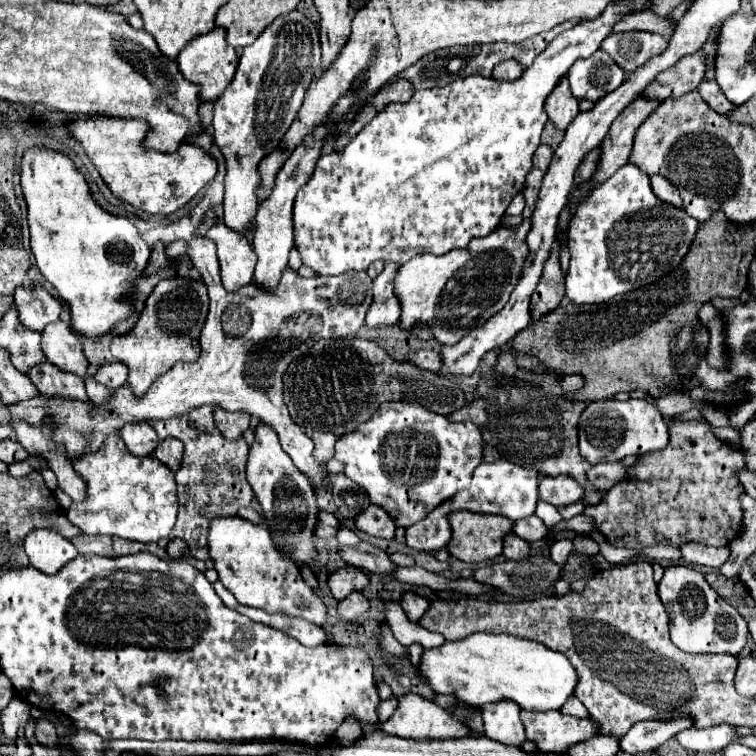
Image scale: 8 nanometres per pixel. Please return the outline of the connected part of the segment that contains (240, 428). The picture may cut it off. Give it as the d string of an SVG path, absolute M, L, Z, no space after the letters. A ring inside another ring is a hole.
M218 407L214 411L214 423L220 429L224 439L234 441L234 439L240 439L242 433L250 427L250 415L232 413L232 411L224 411L224 409Z

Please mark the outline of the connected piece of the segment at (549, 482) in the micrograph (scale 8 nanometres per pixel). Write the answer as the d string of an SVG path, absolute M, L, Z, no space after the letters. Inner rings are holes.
M568 475L542 477L540 479L540 499L556 507L572 505L584 497L584 489Z

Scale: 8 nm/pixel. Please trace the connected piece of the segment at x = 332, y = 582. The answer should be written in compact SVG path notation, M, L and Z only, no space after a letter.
M346 565L342 569L336 569L328 577L328 585L332 589L332 595L336 599L342 599L354 591L364 591L368 587L370 579L366 573L362 573L358 567Z

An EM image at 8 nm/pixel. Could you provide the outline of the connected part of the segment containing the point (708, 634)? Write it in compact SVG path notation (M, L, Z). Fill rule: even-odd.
M670 565L658 583L658 597L670 617L672 643L688 653L728 653L740 655L748 639L748 625L740 613L726 603L704 579L702 573L686 565Z

